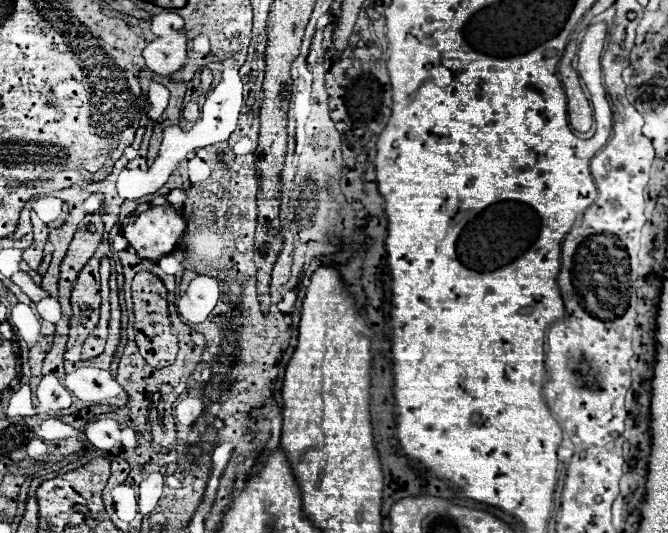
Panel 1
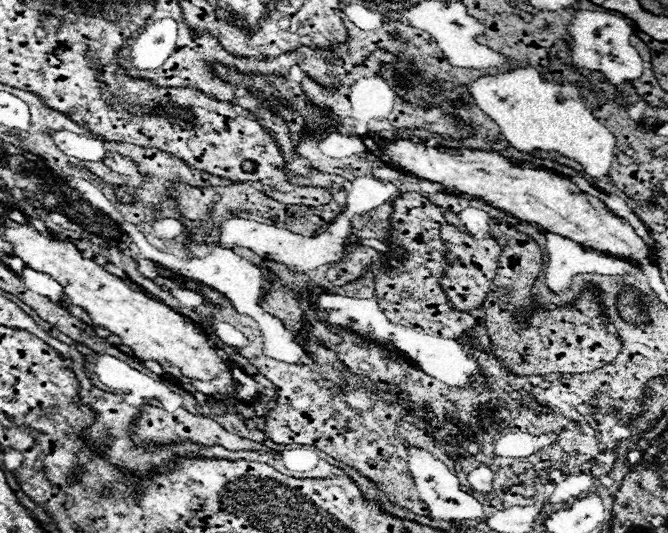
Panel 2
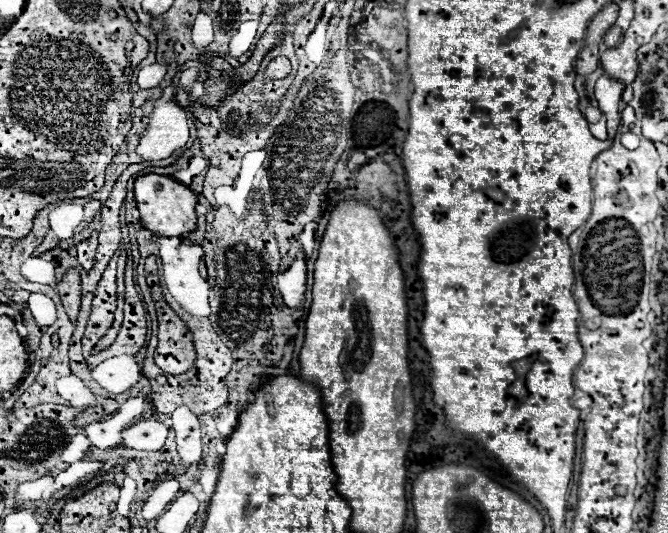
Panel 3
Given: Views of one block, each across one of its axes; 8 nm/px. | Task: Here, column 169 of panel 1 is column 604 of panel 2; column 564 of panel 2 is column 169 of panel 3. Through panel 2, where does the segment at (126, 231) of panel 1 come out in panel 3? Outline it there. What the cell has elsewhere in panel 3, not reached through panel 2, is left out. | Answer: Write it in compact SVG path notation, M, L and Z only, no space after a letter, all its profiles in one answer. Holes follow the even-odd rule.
M148 174L148 176L140 176L134 182L134 194L136 194L138 210L140 210L140 222L154 236L186 236L196 230L194 206L198 202L188 186L176 182L170 176Z

